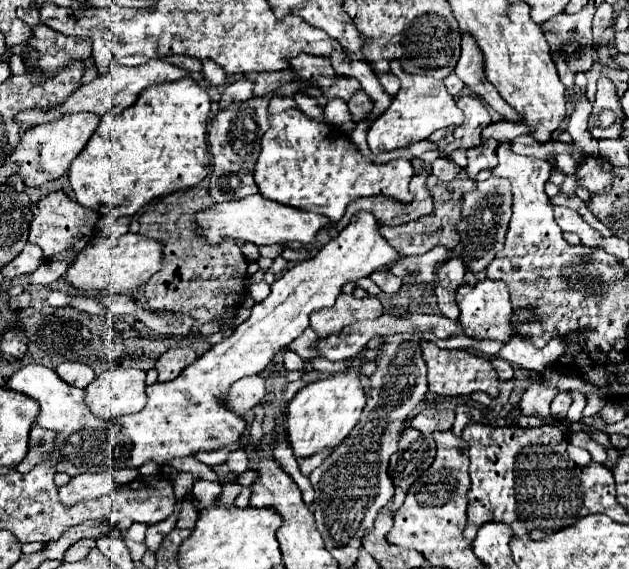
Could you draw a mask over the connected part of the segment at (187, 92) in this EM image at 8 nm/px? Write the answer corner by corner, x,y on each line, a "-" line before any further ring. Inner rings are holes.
192,77
148,87
140,93
138,101
124,113
106,113
84,151
76,157
76,161
72,161
68,169
76,201
100,213
102,217
122,217
136,215
140,207
150,203
154,197
162,197
198,185
210,171
210,153
206,145
208,115
210,97
206,89

